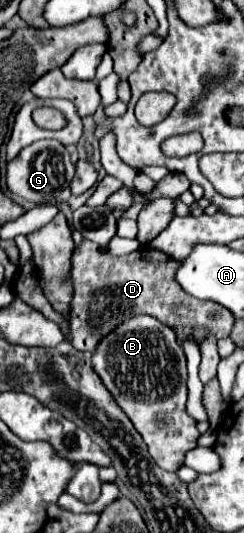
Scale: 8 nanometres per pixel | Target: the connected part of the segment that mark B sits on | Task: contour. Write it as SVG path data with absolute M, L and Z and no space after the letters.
M149 315L133 317L99 343L93 367L145 439L155 463L169 473L183 465L183 457L195 447L199 431L185 411L187 367L175 331L165 325L159 329L159 321Z

